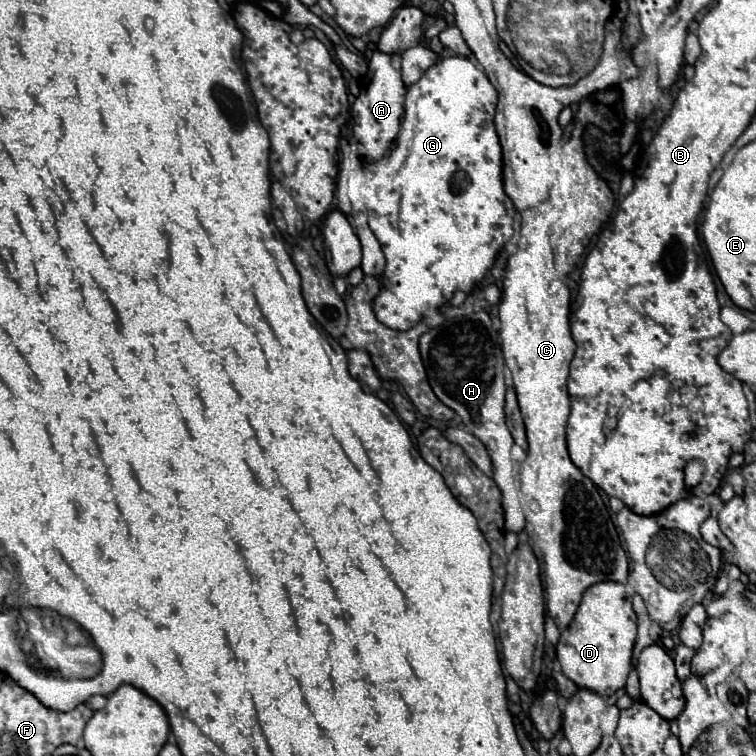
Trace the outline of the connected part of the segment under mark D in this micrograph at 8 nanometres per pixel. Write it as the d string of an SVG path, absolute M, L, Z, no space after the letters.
M598 581L584 591L574 619L560 633L556 653L564 673L578 687L588 687L608 697L626 685L626 677L632 671L634 643L636 613L632 611L626 587L618 581Z

